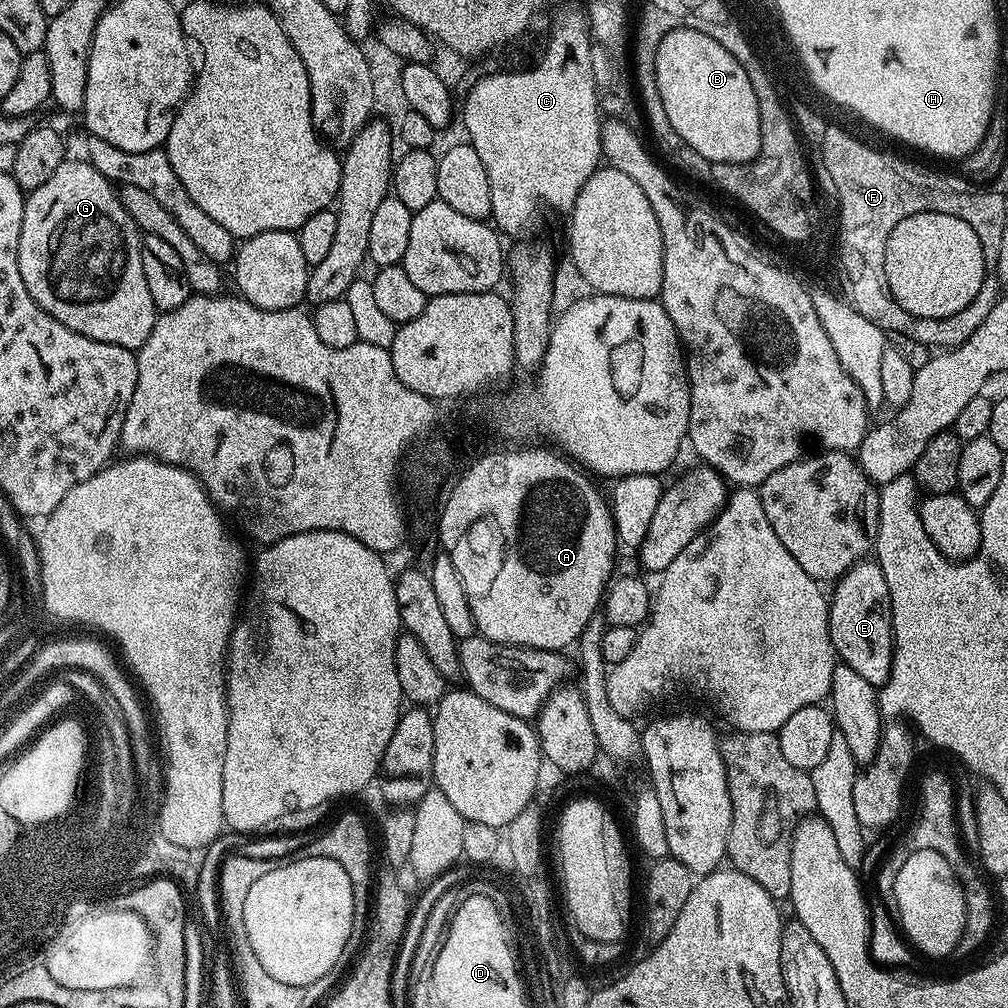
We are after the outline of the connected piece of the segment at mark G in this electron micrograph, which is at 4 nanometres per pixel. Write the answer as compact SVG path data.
M66 158L43 186L38 186L38 190L25 195L22 232L18 234L18 271L22 274L22 282L26 282L26 290L30 290L30 298L34 298L34 302L38 302L38 306L42 306L46 314L62 322L62 326L91 340L138 350L146 342L146 338L150 338L150 330L154 330L154 322L158 315L154 298L150 298L150 289L146 286L146 273L142 270L141 239L142 233L137 228L134 218L130 218L126 206L122 206L119 191L114 187L113 181L106 179L96 167L88 163L87 159Z

